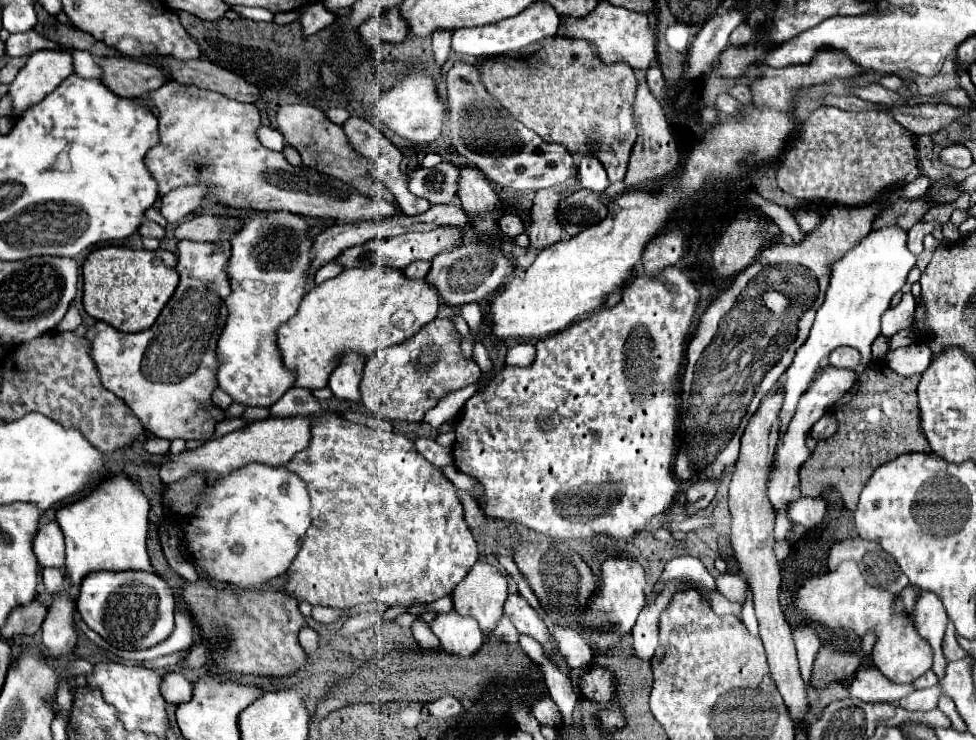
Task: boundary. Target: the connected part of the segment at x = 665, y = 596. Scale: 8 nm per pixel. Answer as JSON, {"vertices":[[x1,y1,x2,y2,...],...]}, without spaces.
{"vertices":[[671,582,661,594,659,598,655,600,653,606,649,608,643,608,633,630,631,630,631,636,633,636,633,652,639,660,651,660,653,654,655,654,655,648,657,648,657,626,659,626,659,614,667,608,671,596,681,590,681,582]]}

